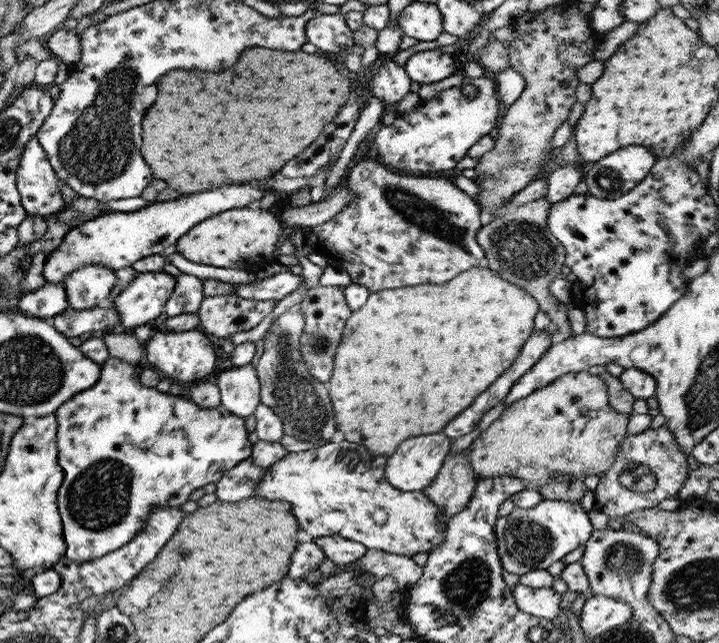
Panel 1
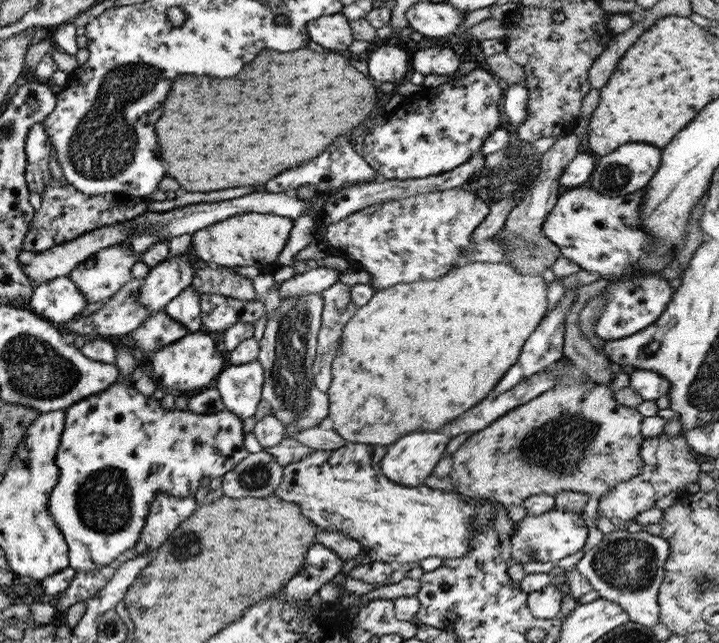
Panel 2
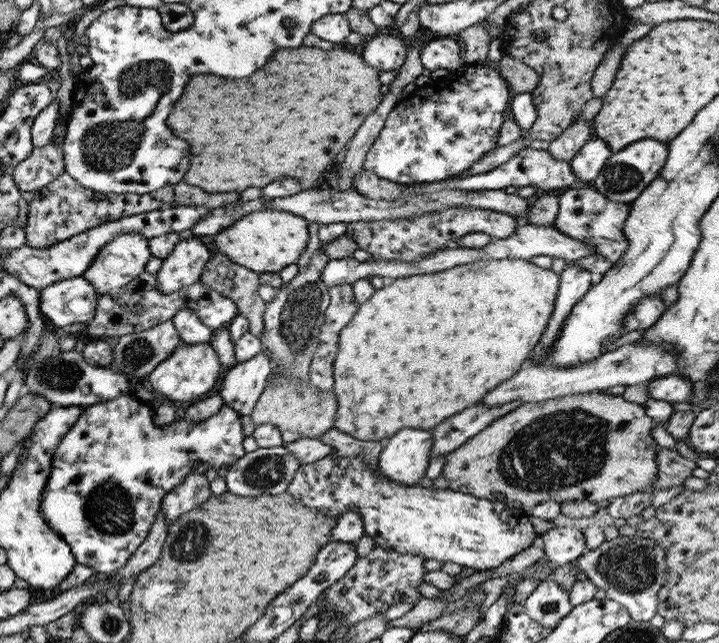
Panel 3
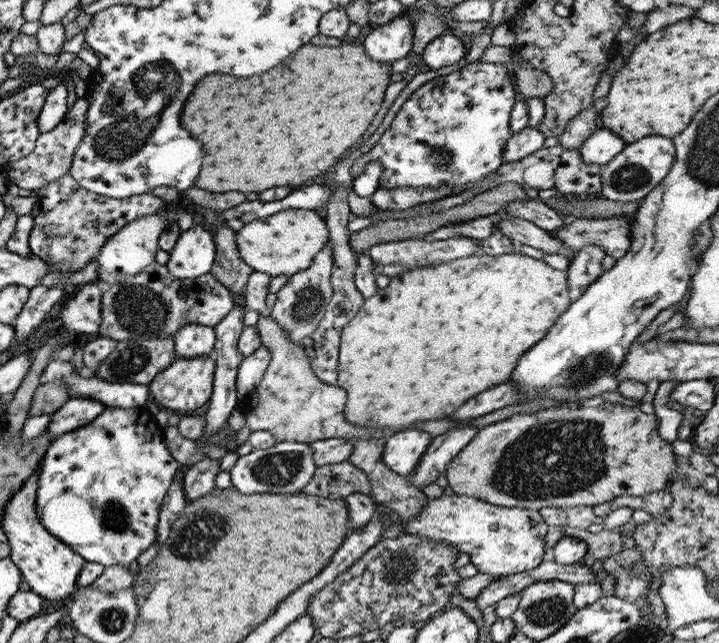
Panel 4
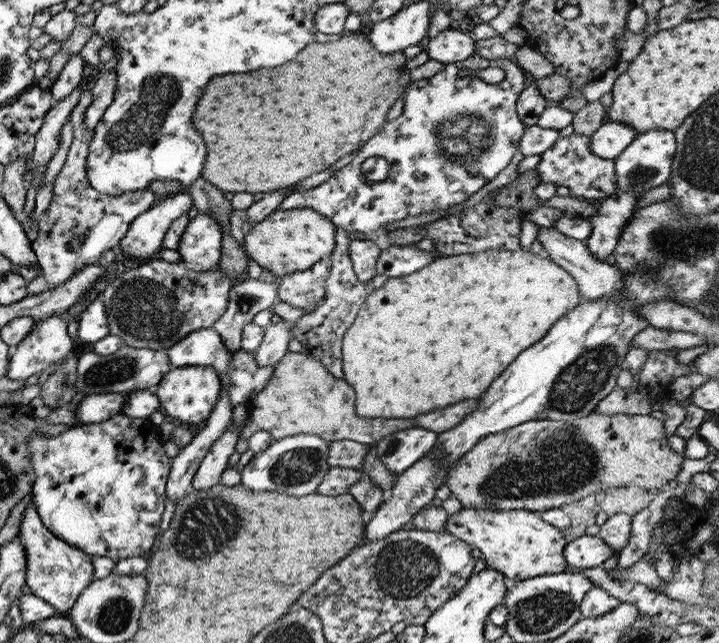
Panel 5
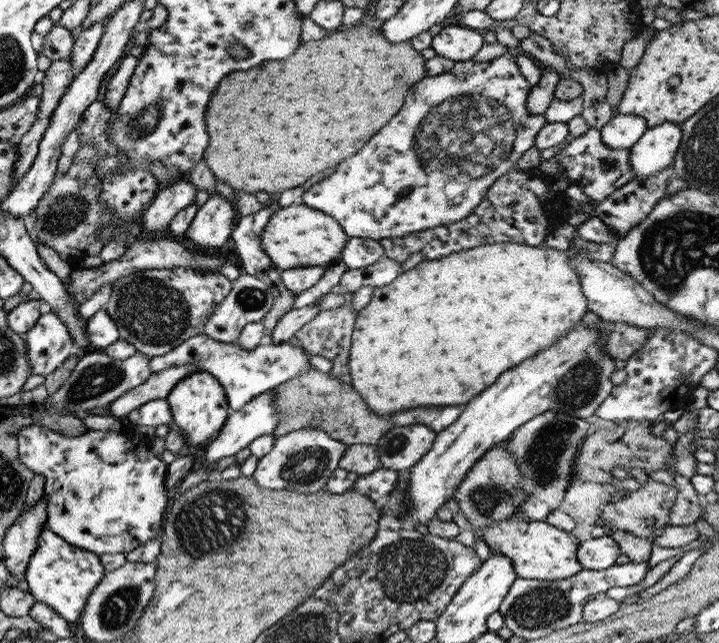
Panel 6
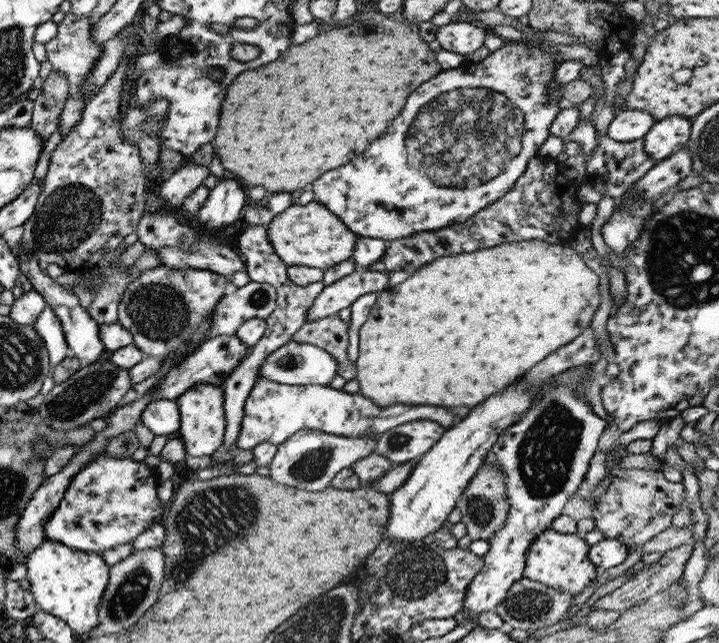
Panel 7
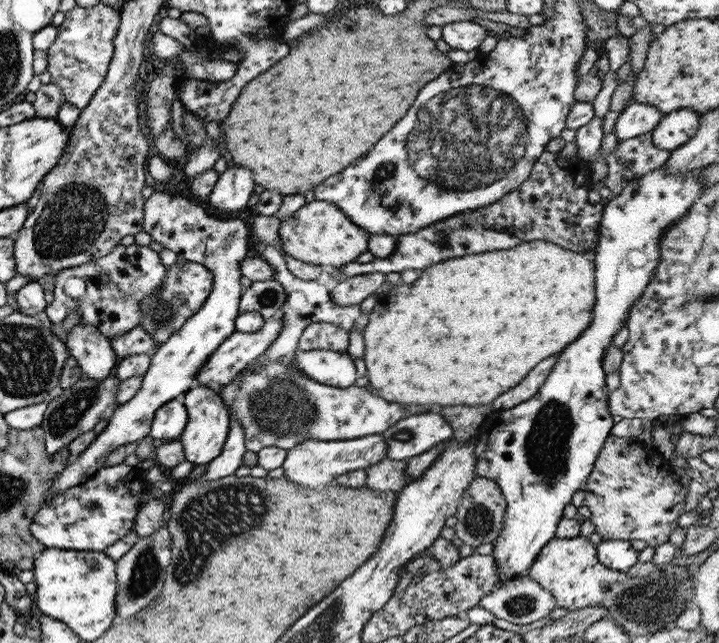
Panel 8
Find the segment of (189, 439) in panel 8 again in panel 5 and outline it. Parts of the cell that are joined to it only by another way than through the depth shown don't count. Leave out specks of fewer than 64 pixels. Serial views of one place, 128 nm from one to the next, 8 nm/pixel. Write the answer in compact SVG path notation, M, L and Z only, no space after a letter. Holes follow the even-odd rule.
M183 366L171 368L153 389L168 416L178 419L183 426L198 430L215 407L223 384L216 369L209 366Z

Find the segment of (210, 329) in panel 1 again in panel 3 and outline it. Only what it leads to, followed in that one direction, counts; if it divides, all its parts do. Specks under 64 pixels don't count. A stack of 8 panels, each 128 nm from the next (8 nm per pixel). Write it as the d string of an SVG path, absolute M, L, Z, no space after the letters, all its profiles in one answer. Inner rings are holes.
M144 271L122 288L101 295L95 315L87 327L95 339L105 338L113 341L119 336L142 332L165 320L170 320L175 316L175 312L181 308L195 310L199 319L213 330L229 326L239 315L236 303L231 298L222 296L220 292L208 284L195 282L190 286L182 287L175 293L162 294L157 289L156 273Z

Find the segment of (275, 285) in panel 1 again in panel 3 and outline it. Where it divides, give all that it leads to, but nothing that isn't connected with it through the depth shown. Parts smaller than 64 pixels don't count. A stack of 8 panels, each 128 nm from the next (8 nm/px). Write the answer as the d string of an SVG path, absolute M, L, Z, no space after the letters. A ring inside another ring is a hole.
M519 221L515 231L508 238L494 240L494 242L490 242L482 248L438 250L414 264L398 262L397 260L374 260L372 258L367 261L360 261L354 258L330 259L320 273L320 280L328 287L336 287L338 284L351 285L353 282L362 281L370 276L379 276L386 281L391 281L407 276L440 272L456 266L478 262L479 260L502 260L504 258L531 260L533 256L552 256L552 258L564 258L568 262L592 255L593 248L590 245L586 245L586 243L582 243L582 241L570 238L567 234L562 234L553 225L534 226L533 224L524 224L523 221Z

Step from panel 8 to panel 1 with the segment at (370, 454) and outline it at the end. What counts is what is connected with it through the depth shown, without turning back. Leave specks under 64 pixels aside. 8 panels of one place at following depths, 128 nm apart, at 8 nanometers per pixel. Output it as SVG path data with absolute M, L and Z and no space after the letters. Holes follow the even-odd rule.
M248 458L228 470L217 483L216 496L222 502L234 503L255 496L255 488L262 482L266 469L254 465Z

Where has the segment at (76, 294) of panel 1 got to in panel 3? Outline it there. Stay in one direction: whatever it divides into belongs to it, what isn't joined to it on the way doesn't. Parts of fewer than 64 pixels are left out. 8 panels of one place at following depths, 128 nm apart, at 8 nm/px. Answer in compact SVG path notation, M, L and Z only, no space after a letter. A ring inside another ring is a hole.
M127 232L100 248L92 264L81 275L96 289L98 295L108 294L122 288L145 271L146 263L152 257L149 248L148 239L135 232Z

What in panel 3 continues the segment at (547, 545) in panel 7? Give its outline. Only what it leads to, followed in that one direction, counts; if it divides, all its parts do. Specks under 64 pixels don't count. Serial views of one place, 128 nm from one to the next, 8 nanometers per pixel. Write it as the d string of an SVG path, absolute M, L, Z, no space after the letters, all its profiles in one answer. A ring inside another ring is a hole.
M330 454L316 462L304 464L296 470L285 492L294 496L294 499L304 504L304 507L320 511L326 517L338 518L350 512L360 515L364 523L364 532L372 537L375 547L417 554L440 562L454 562L454 564L478 570L498 568L511 556L526 550L538 536L529 520L532 517L529 516L529 510L522 507L512 508L504 503L479 499L468 493L455 492L448 488L423 488L419 485L408 487L394 483L389 479L386 480L384 476L376 476L362 458Z

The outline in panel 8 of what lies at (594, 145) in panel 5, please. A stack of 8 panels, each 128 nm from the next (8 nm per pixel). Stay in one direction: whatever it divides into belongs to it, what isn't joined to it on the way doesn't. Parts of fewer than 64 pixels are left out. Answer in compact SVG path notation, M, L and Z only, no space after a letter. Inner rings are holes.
M631 101L619 114L613 128L614 134L620 141L636 138L654 130L662 117L663 114L656 107Z

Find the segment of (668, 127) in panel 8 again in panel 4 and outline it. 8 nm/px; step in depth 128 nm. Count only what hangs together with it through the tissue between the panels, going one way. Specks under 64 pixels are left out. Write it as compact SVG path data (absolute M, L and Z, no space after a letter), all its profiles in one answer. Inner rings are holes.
M645 136L627 144L618 156L601 168L599 197L618 202L643 199L670 172L675 158L673 139L665 136Z

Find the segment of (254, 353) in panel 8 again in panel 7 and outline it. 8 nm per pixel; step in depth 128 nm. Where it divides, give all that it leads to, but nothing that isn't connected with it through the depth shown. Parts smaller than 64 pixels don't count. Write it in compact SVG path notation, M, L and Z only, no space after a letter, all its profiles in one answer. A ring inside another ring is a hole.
M235 334L215 336L207 339L199 347L195 348L179 365L170 369L153 388L153 394L158 399L177 399L192 385L206 383L223 386L231 372L250 354L252 348L244 344Z

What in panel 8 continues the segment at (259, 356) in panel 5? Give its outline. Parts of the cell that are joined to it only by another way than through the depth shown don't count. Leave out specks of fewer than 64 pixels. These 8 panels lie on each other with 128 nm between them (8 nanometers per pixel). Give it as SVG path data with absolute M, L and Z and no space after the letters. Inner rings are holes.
M382 273L351 276L337 284L329 295L339 306L360 304L365 298L375 294L386 280L386 275Z

